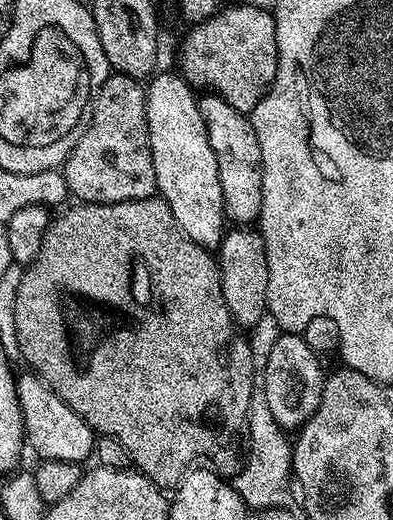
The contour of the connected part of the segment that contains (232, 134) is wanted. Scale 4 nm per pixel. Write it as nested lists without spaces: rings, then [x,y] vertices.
[[[211,92],[201,93],[198,101],[208,143],[214,148],[214,160],[218,160],[224,217],[232,224],[255,223],[262,212],[262,148],[258,148],[258,136],[254,136],[251,117]]]

